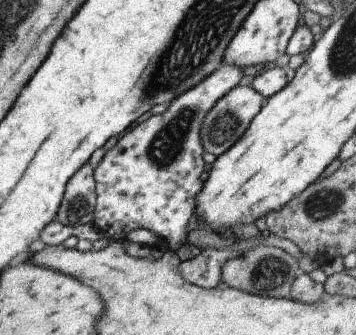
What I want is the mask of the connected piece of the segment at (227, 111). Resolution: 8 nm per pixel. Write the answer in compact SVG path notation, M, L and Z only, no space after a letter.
M237 85L232 91L221 97L220 101L209 110L201 127L200 135L205 151L217 157L228 151L244 135L250 122L260 113L265 102L266 99L254 91L252 86Z

